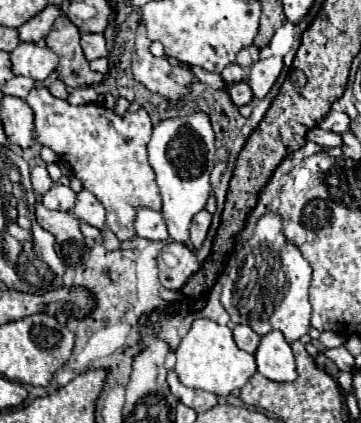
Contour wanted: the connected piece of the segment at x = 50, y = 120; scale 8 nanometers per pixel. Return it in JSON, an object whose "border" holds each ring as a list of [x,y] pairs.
{"border":[[[45,86],[33,88],[25,102],[35,114],[37,142],[49,146],[63,162],[67,162],[83,188],[97,196],[107,210],[107,226],[121,242],[135,238],[133,222],[137,210],[161,210],[155,172],[145,154],[145,142],[149,142],[153,126],[147,110],[139,108],[137,112],[115,114],[115,110],[103,104],[73,106],[67,100],[55,98]]]}

